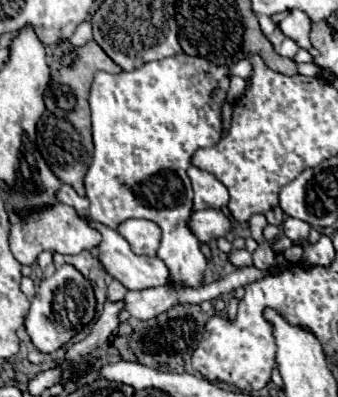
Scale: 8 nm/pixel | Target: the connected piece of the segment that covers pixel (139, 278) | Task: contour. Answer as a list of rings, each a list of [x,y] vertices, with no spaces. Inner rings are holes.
[[[90,223],[94,229],[98,229],[102,233],[102,243],[98,245],[98,251],[102,253],[100,255],[100,261],[104,263],[106,271],[118,279],[126,289],[132,289],[132,291],[142,291],[142,289],[150,289],[150,287],[164,287],[164,285],[172,285],[172,279],[170,279],[170,271],[168,267],[164,265],[162,259],[158,257],[150,257],[150,255],[134,255],[128,241],[114,229],[106,229],[104,225],[98,225],[98,223]]]

